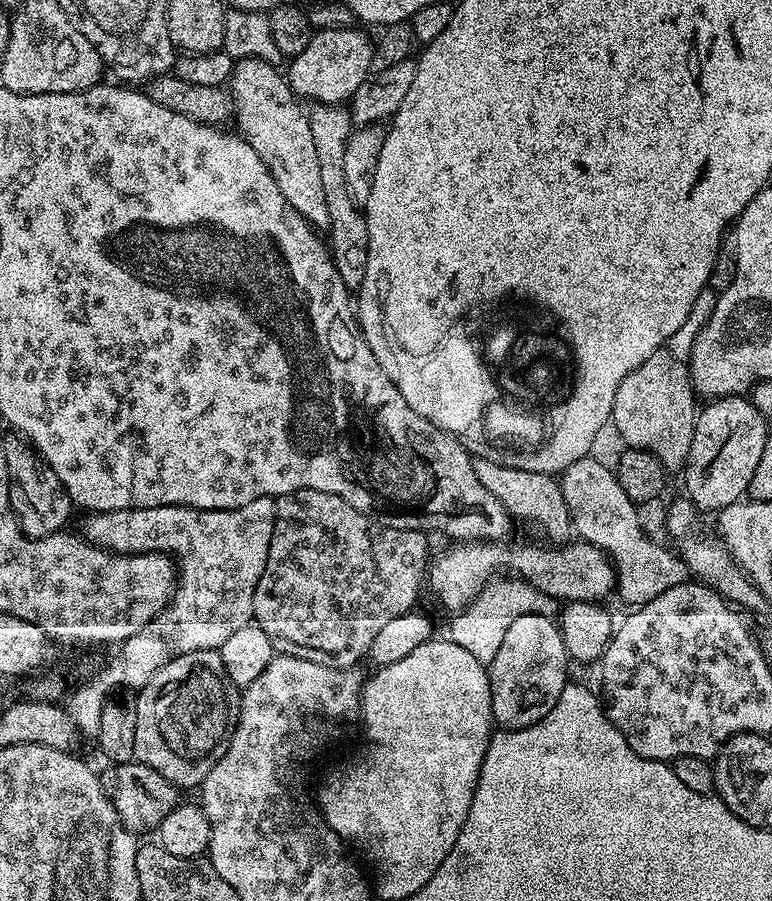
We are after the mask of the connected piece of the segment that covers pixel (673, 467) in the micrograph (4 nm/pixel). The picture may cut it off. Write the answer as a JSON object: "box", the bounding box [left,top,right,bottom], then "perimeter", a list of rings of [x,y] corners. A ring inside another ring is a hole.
{"box":[611,350,698,473],"perimeter":[[[661,350],[650,354],[638,370],[626,374],[622,378],[622,386],[618,386],[618,394],[614,394],[614,406],[612,407],[611,427],[616,427],[616,432],[630,448],[641,448],[654,454],[658,462],[669,473],[679,473],[688,462],[690,454],[690,442],[694,442],[694,426],[696,425],[696,414],[698,411],[698,400],[692,391],[692,377],[688,374],[688,365],[671,356],[667,350]]]}

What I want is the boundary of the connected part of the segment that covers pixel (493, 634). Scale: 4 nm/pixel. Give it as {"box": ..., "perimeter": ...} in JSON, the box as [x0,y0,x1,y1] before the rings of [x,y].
{"box":[450,578,554,666],"perimeter":[[[493,578],[466,605],[462,611],[451,617],[452,632],[450,638],[462,650],[474,654],[478,662],[485,666],[492,663],[494,654],[498,654],[498,646],[502,646],[502,638],[506,634],[506,626],[514,622],[522,614],[540,614],[551,617],[554,612],[554,601],[551,596],[542,594],[533,584],[527,584],[519,578]]]}

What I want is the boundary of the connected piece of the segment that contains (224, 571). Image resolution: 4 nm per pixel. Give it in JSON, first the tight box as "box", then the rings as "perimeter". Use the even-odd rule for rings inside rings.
{"box":[83,496,276,653],"perimeter":[[[271,496],[254,498],[241,508],[206,510],[174,506],[127,508],[113,512],[88,512],[85,515],[83,539],[110,552],[163,552],[174,558],[178,569],[178,587],[162,613],[163,631],[177,653],[219,649],[242,626],[253,623],[254,590],[262,570],[266,570],[266,554],[270,554],[270,538],[274,534],[276,501]]]}

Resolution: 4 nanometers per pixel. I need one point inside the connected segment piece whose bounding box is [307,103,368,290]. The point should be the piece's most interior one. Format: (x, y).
(331, 126)

